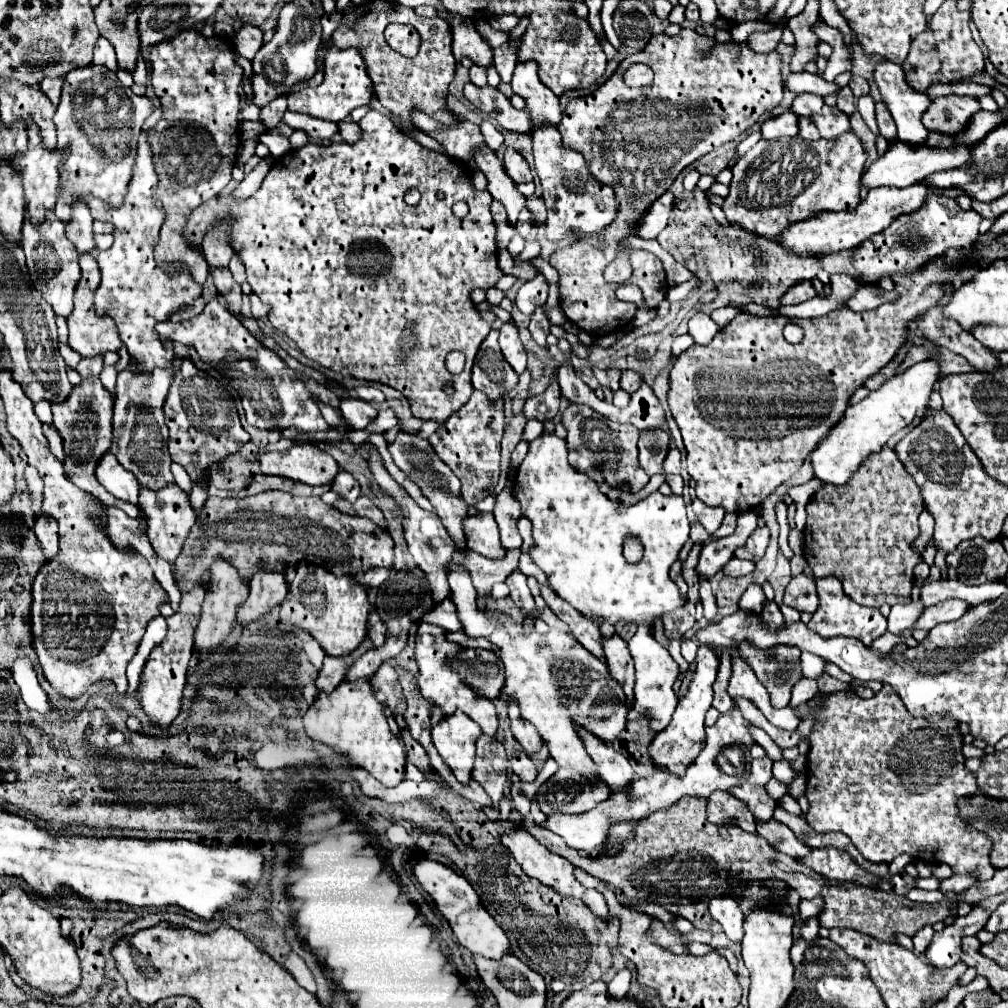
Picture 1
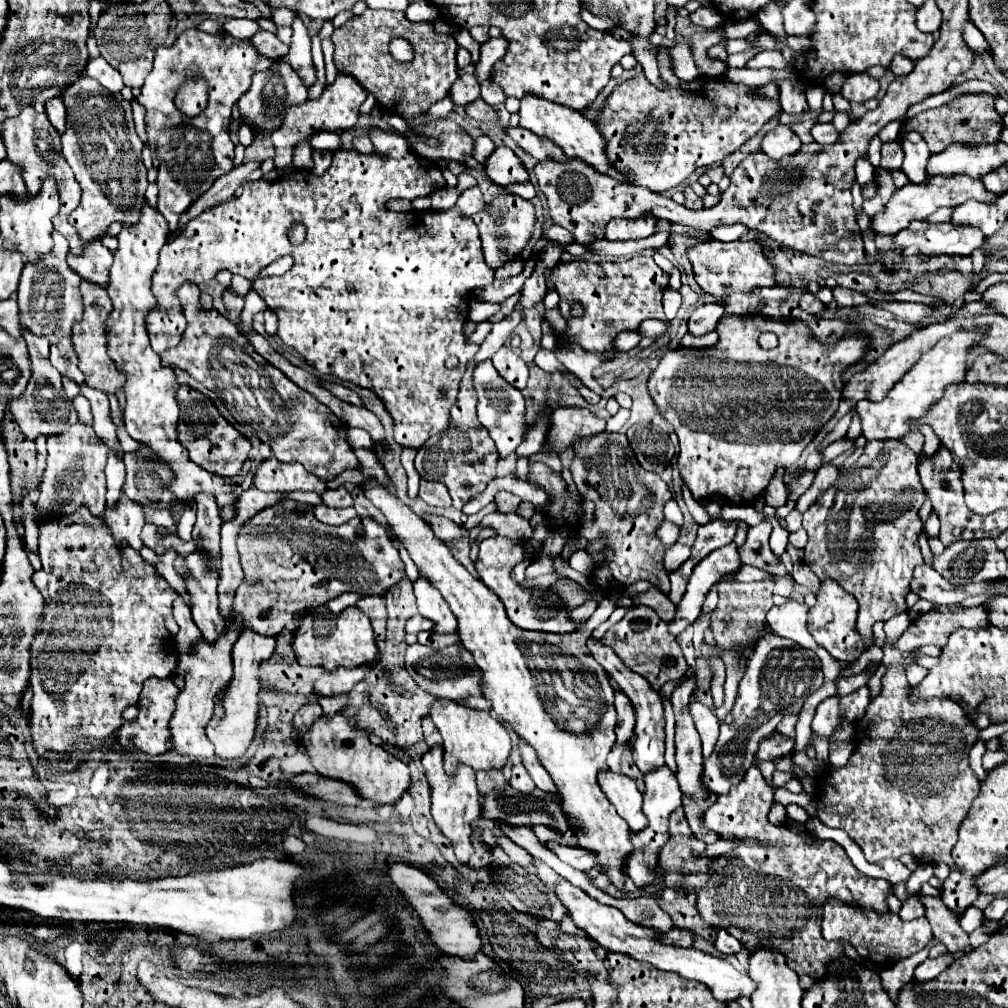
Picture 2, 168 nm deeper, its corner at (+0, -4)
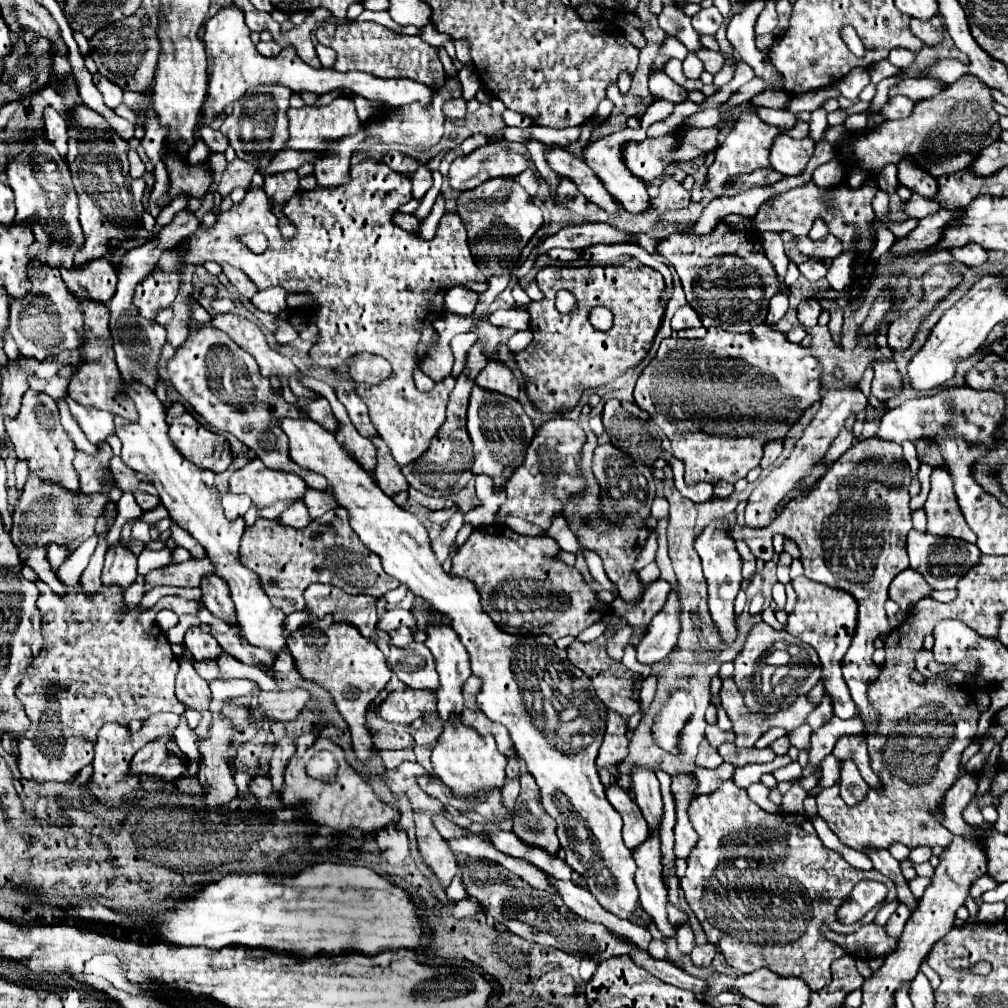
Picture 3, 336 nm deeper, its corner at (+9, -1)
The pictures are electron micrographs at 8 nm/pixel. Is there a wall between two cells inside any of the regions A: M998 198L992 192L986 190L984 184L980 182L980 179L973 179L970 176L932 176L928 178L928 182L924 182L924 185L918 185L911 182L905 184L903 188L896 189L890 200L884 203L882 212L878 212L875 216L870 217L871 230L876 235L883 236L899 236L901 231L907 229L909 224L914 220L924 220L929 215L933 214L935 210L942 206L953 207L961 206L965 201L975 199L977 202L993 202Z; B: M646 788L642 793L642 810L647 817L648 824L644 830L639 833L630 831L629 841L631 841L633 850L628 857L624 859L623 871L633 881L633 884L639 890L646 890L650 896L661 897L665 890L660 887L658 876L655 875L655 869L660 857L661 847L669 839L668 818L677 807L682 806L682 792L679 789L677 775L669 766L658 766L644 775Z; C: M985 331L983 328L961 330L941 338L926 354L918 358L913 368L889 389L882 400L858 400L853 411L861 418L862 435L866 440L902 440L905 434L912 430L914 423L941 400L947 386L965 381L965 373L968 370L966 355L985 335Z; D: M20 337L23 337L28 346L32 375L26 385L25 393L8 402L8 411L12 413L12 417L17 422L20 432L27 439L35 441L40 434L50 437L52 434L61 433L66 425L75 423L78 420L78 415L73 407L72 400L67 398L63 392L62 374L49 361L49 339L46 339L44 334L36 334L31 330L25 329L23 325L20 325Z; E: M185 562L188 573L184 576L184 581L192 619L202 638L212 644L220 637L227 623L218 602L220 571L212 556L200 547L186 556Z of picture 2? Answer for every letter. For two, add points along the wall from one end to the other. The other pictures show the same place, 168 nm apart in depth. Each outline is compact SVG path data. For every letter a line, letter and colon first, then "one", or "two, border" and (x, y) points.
A: one
B: one
C: one
D: one
E: one

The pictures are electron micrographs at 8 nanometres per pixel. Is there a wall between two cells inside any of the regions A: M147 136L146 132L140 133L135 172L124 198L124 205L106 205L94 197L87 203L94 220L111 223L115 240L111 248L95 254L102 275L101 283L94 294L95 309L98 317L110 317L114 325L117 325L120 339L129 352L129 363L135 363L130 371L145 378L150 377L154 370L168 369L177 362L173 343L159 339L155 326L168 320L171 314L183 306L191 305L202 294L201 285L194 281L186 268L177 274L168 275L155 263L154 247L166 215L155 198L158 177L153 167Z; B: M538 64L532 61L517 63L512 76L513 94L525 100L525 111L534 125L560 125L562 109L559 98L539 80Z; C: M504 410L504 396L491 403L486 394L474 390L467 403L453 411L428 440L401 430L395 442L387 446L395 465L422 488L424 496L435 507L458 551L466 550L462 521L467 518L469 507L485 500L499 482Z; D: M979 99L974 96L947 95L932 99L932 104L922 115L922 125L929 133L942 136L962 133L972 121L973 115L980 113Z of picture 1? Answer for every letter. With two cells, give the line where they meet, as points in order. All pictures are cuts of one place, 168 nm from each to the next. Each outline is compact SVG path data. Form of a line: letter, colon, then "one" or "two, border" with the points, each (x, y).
A: one
B: one
C: two, border (429, 440), (433, 451), (458, 479), (460, 483), (458, 495), (468, 507)
D: one

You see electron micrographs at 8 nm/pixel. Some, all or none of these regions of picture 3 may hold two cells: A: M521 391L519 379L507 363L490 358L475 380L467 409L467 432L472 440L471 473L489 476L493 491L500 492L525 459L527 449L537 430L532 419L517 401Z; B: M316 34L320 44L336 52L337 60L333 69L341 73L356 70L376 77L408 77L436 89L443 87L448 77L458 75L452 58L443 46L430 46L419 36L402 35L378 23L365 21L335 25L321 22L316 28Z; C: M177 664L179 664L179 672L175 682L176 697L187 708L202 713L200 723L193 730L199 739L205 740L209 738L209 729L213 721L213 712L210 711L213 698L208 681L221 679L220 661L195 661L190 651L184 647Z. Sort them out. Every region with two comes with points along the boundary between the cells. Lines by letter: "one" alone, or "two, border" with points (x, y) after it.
A: two, border (475, 386), (486, 390), (494, 390), (516, 399)
B: two, border (435, 46), (443, 71), (448, 76)
C: two, border (195, 661), (192, 664), (193, 668), (207, 682)

